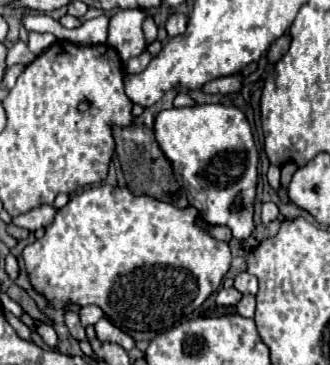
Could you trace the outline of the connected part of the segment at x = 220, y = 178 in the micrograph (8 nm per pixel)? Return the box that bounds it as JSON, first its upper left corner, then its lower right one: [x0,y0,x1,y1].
[155,104,257,240]

